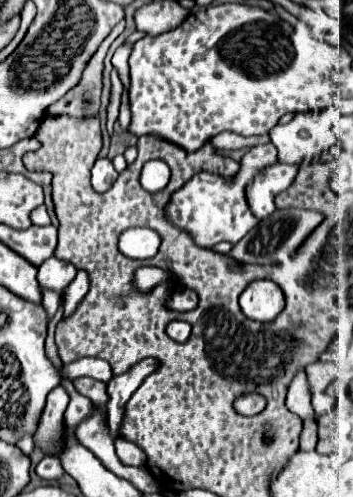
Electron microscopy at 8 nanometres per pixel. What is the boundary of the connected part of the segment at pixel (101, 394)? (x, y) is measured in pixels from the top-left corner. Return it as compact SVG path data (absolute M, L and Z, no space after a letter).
M78 378L78 380L74 380L74 388L76 388L82 396L86 396L86 398L90 398L92 402L100 404L102 408L106 408L106 402L108 402L106 384L98 382L98 380L92 380L92 378Z

